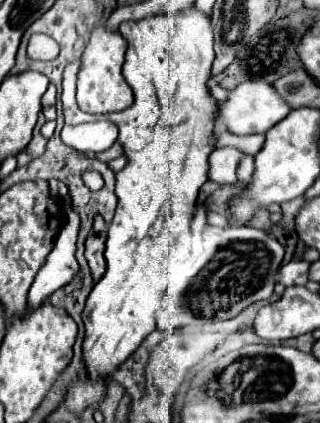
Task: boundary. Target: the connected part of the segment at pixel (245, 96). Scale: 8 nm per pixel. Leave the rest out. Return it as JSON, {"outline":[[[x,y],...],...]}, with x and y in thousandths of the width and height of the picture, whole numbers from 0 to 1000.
{"outline":[[[816,189],[753,194],[734,213],[716,217],[709,236],[684,246],[684,265],[672,274],[672,298],[728,317],[828,317],[853,293],[884,284],[903,270],[903,251],[878,236],[866,213]]]}

